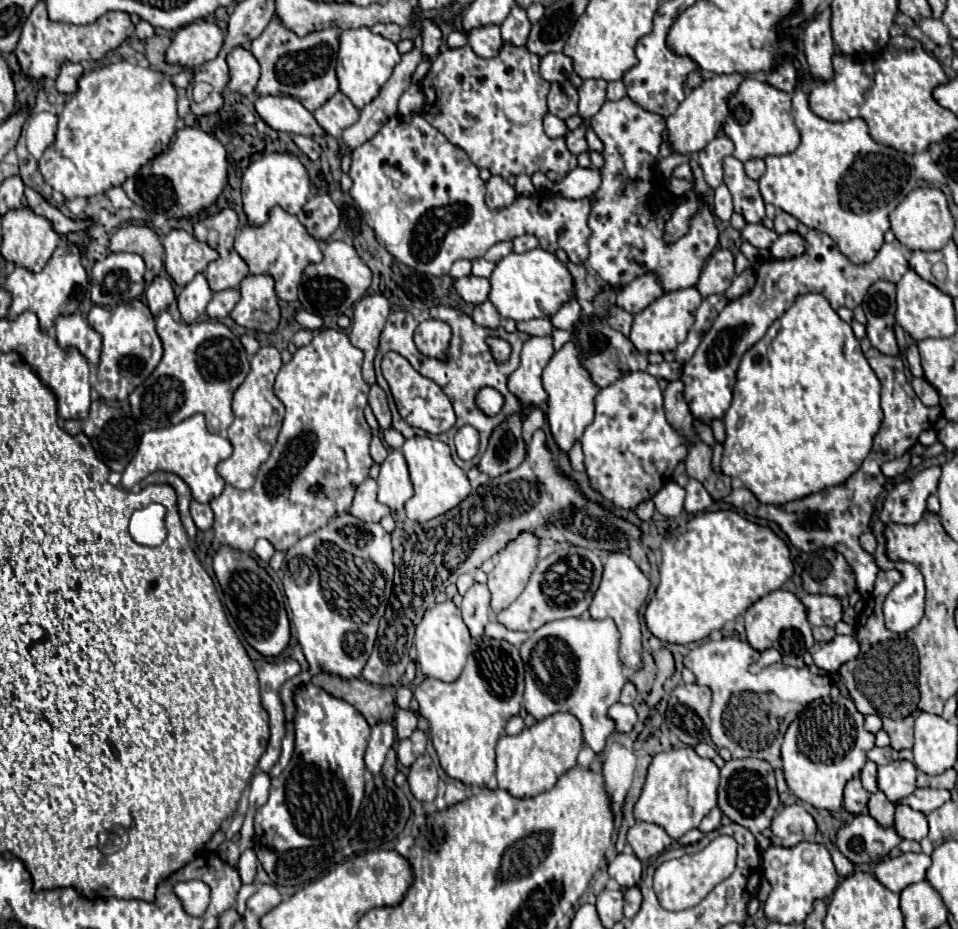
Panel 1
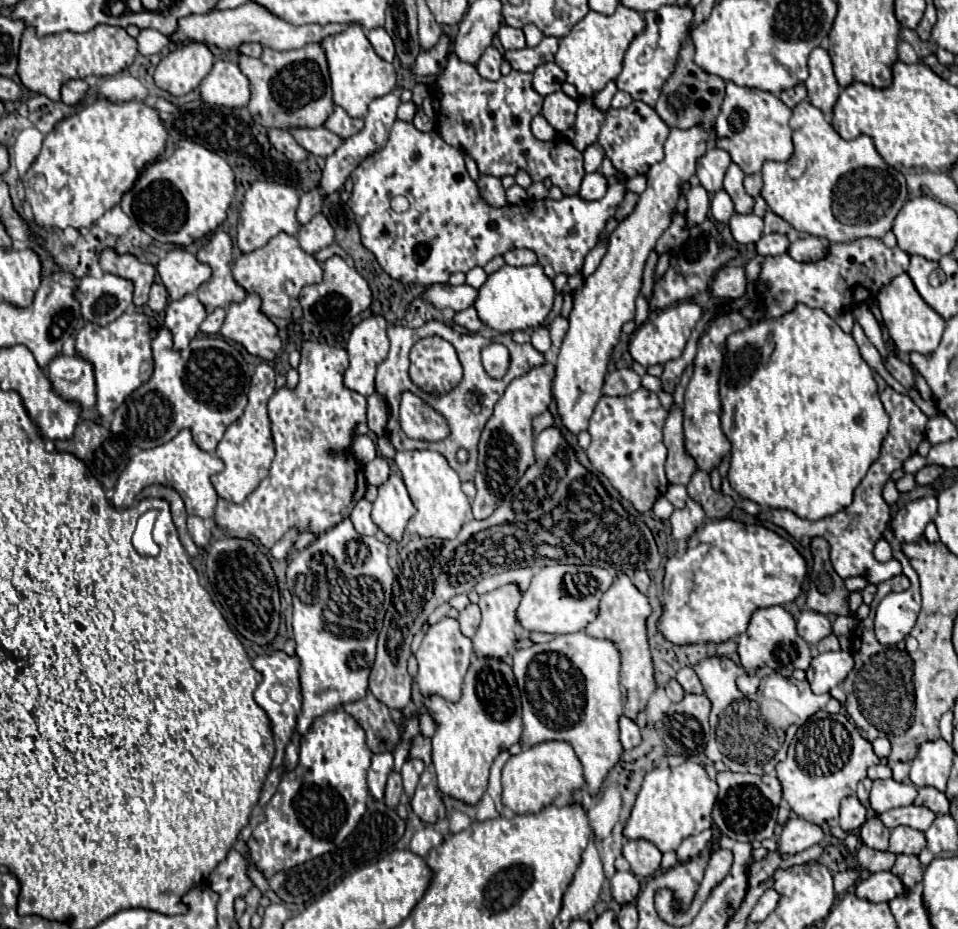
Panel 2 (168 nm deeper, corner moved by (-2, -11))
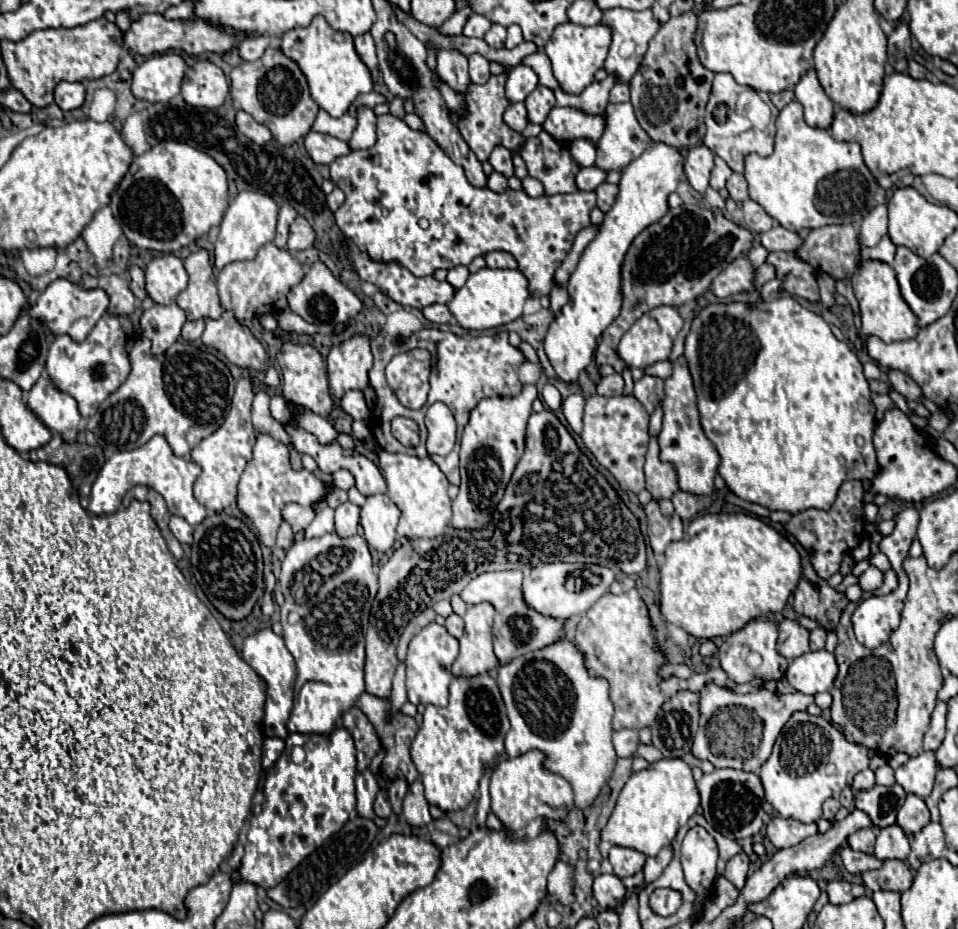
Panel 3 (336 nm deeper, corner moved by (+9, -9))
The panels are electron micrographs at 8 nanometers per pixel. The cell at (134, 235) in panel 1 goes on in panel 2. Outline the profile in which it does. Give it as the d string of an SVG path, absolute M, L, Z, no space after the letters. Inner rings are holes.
M108 249L102 251L98 263L104 273L112 273L112 275L132 281L136 307L140 307L148 301L148 291L150 291L150 285L154 283L154 273L156 273L152 265L140 263L132 255L116 255L114 251L108 251Z

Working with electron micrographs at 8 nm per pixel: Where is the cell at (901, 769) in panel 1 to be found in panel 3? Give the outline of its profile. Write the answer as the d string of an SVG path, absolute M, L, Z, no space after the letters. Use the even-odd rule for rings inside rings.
M875 785L855 795L855 807L863 809L875 821L875 825L887 827L895 823L897 809L903 805L905 795L907 793L903 791L901 785L891 785L891 787Z

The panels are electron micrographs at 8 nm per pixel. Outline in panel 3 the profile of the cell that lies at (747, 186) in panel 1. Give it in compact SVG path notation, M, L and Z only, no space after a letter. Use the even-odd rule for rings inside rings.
M717 157L715 159L715 169L711 171L711 187L713 189L723 189L725 187L725 183L727 183L727 179L733 175L733 171L729 169L729 165L721 159L721 157Z

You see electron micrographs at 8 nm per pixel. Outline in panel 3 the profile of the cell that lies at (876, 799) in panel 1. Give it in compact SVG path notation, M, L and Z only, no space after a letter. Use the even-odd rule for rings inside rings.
M859 829L857 833L853 833L849 837L849 845L855 851L873 853L873 847L875 847L875 833L873 833L873 829Z

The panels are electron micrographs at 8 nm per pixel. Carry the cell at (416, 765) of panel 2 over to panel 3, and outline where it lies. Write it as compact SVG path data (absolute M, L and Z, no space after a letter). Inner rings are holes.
M395 779L393 783L391 783L391 787L389 787L389 801L391 801L391 805L393 805L393 811L399 815L401 813L401 801L403 801L403 797L405 797L405 793L407 793L407 781L405 779Z

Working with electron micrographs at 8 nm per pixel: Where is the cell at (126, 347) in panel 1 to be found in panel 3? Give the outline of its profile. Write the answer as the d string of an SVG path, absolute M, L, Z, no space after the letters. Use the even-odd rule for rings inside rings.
M105 313L85 341L81 343L73 341L69 335L59 335L53 341L45 363L45 371L51 377L51 381L59 385L59 389L71 393L77 399L79 413L83 417L95 415L99 405L127 379L131 371L129 347L133 343L129 331L131 331L131 321L127 317Z

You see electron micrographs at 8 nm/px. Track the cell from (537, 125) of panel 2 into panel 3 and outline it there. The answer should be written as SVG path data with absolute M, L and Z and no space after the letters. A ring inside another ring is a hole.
M513 103L513 105L505 111L503 119L505 119L505 123L507 123L513 131L519 131L519 133L521 133L521 131L527 127L527 123L529 123L529 119L527 119L527 109L525 109L523 103Z

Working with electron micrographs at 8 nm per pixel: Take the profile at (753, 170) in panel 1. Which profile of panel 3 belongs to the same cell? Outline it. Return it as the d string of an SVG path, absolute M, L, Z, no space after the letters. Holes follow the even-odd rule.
M741 173L731 175L731 179L727 181L727 191L729 191L731 199L735 199L735 201L745 201L749 197L747 181L745 181L745 177Z

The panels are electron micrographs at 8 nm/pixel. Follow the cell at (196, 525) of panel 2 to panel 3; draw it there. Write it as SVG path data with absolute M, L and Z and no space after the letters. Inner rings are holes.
M173 515L171 521L169 521L169 527L171 527L171 531L173 531L173 535L177 537L179 543L191 545L191 541L193 541L193 527L183 517L175 517Z

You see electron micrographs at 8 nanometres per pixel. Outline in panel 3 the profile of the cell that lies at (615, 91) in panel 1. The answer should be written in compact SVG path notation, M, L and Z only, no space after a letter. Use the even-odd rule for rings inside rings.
M617 83L611 93L609 93L609 101L611 103L623 103L623 101L629 101L629 87L623 85L623 83Z

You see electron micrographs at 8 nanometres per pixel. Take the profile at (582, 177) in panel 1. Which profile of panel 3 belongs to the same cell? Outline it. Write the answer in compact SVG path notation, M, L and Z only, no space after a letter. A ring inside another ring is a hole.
M587 167L587 169L579 169L577 173L577 187L579 191L595 191L603 181L605 181L605 171L601 171L599 167Z

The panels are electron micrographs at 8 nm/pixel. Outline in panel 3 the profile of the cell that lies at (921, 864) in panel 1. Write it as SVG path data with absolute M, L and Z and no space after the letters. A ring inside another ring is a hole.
M831 881L831 883L827 883L827 893L829 893L829 901L833 905L849 903L849 901L865 895L865 885L857 885L857 883L849 883L849 881Z

